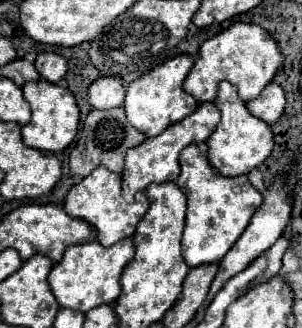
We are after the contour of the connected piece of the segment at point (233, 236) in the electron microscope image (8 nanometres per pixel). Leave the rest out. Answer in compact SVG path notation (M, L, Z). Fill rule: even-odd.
M190 144L180 154L180 176L176 180L186 194L186 226L182 234L182 256L190 268L210 262L220 262L240 238L252 214L262 204L262 194L248 182L248 176L222 176L208 162L206 144Z

